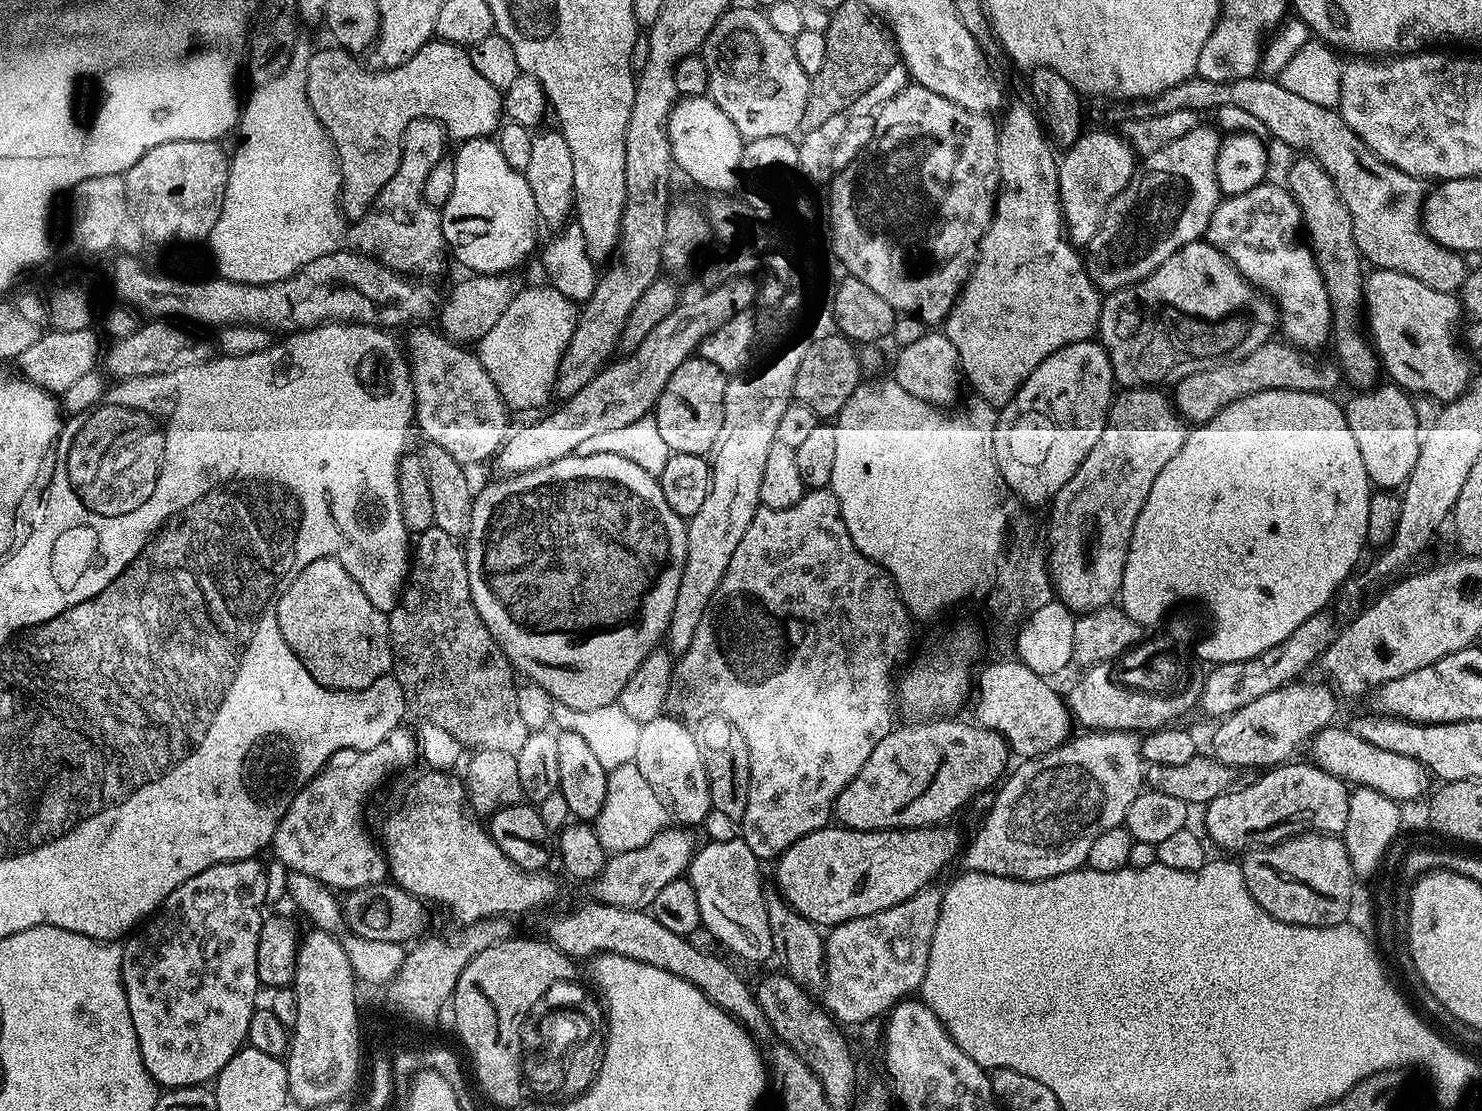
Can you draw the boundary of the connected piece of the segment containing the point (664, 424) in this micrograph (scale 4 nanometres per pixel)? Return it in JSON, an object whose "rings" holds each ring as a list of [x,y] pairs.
{"rings":[[[690,358],[670,374],[670,382],[656,399],[654,415],[658,422],[658,431],[666,442],[669,453],[681,452],[704,456],[711,453],[714,438],[722,426],[722,406],[729,377],[714,362],[699,358]]]}

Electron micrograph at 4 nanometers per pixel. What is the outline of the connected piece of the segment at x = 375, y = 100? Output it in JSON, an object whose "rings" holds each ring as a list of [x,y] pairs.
{"rings":[[[433,38],[422,46],[422,50],[418,50],[418,54],[414,54],[406,62],[402,62],[397,68],[385,68],[383,70],[371,70],[367,72],[362,65],[359,64],[357,57],[353,53],[344,51],[343,48],[335,46],[327,46],[328,48],[317,47],[313,51],[308,69],[306,70],[306,98],[310,98],[310,110],[314,110],[314,114],[318,116],[318,122],[322,122],[322,126],[326,130],[326,134],[332,139],[332,145],[336,151],[336,161],[340,164],[340,211],[344,213],[349,221],[355,222],[361,220],[364,215],[372,209],[376,203],[376,196],[382,190],[382,186],[386,186],[386,182],[390,182],[390,178],[394,176],[394,170],[400,161],[400,146],[404,139],[404,131],[411,120],[417,120],[425,116],[431,120],[437,120],[441,128],[444,129],[449,141],[463,142],[473,140],[479,136],[491,137],[493,133],[499,129],[504,116],[504,97],[501,89],[490,86],[490,82],[486,82],[486,78],[482,78],[482,74],[478,74],[478,70],[474,70],[474,66],[470,62],[470,54],[468,48],[459,44],[451,44],[439,38]]]}

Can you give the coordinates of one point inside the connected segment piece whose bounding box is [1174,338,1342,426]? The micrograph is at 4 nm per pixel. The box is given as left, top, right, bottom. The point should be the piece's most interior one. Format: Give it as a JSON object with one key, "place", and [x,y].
{"place":[1199,397]}

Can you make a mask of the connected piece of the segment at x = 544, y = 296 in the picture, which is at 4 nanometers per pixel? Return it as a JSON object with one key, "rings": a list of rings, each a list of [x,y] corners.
{"rings":[[[521,287],[506,314],[478,342],[480,362],[512,410],[536,408],[553,395],[558,362],[576,328],[577,305],[556,288],[543,287]]]}

